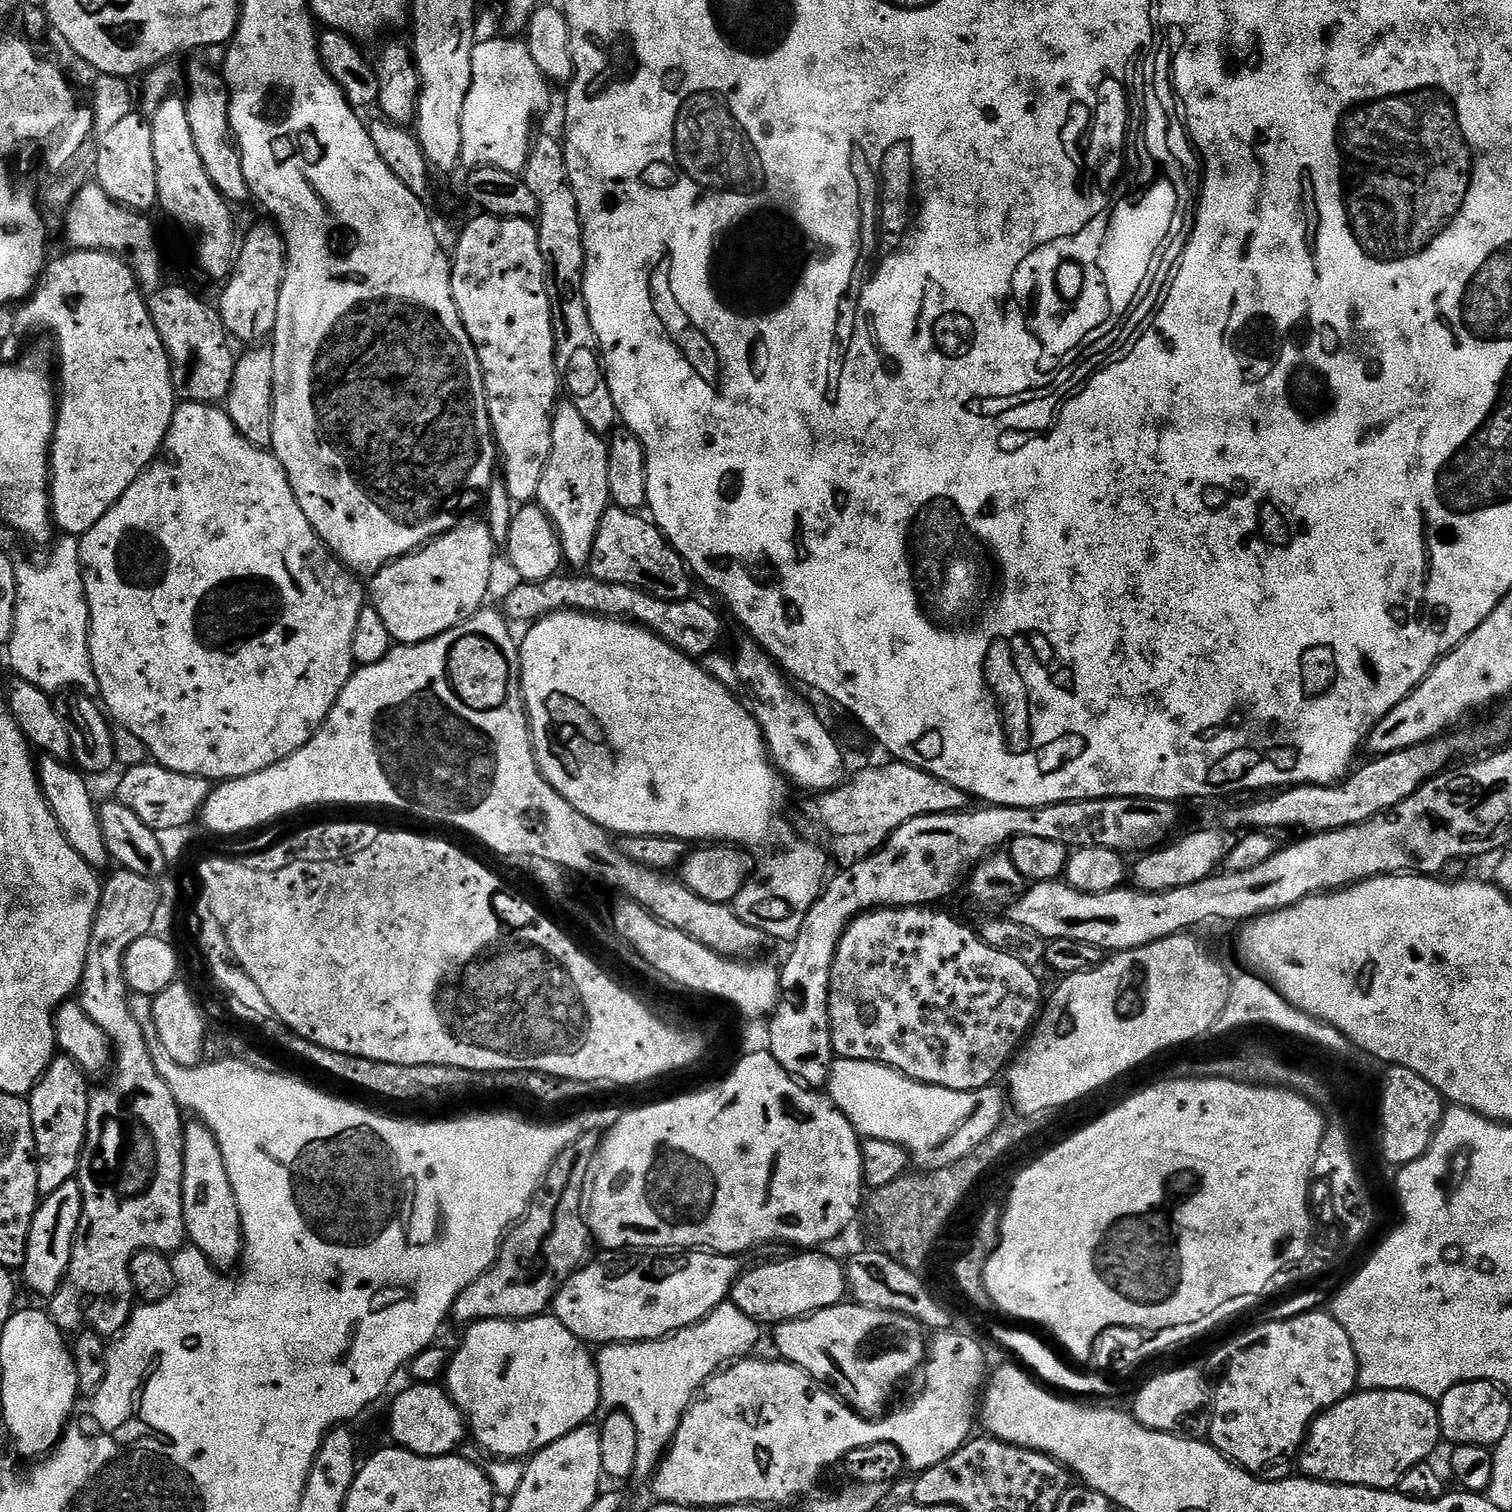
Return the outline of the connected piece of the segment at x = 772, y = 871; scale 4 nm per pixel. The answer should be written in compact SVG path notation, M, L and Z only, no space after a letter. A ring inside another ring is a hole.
M555 612L535 621L532 628L519 641L520 649L520 690L524 693L524 710L528 714L528 727L532 730L532 749L540 772L558 790L560 796L566 798L586 818L590 818L598 827L620 836L709 836L709 841L723 842L728 846L739 846L741 849L764 848L764 861L755 865L749 875L748 883L732 900L731 907L746 922L746 926L754 926L765 937L791 942L802 930L802 922L806 922L806 914L814 906L826 884L824 876L824 860L826 856L819 847L797 838L795 835L784 836L780 833L780 824L772 820L784 808L785 781L775 764L768 759L768 748L764 745L764 735L760 723L752 716L747 707L740 705L736 696L731 696L729 685L718 682L693 657L682 654L677 648L671 648L662 638L646 628L627 620L594 616L590 612Z

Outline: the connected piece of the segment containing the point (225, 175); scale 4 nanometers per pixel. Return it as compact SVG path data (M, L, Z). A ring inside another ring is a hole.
M200 58L189 62L186 103L190 131L194 133L194 146L198 150L198 158L202 158L202 166L206 166L206 174L210 182L222 193L225 200L236 205L246 198L249 199L250 189L246 182L246 174L242 174L242 158L234 143L228 113L229 99L227 83L215 67Z

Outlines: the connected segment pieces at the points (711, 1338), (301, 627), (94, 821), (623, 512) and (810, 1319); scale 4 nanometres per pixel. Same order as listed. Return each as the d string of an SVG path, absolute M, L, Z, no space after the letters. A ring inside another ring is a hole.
M731 1302L719 1304L709 1316L696 1324L665 1336L663 1340L627 1341L618 1344L603 1345L595 1355L596 1369L599 1372L600 1404L603 1411L627 1412L634 1422L634 1430L638 1430L638 1455L634 1457L634 1470L631 1483L647 1485L659 1468L661 1459L668 1451L668 1445L676 1437L678 1426L686 1414L686 1410L696 1399L700 1387L708 1379L716 1375L725 1366L751 1357L760 1340L761 1325L750 1319L738 1306Z
M181 403L170 422L170 430L160 446L156 459L130 485L126 490L126 494L122 494L120 501L87 534L79 537L79 541L80 573L84 579L86 602L88 603L88 645L90 646L90 658L94 666L94 674L100 687L99 699L102 701L107 715L119 727L130 730L130 734L138 734L138 738L142 738L142 742L148 748L149 757L155 763L168 768L170 771L176 771L178 774L201 776L201 778L211 782L237 780L243 776L258 774L262 770L282 762L282 758L298 751L324 725L324 719L330 714L330 710L336 704L338 694L342 694L346 682L354 671L352 643L354 642L354 630L358 627L358 614L366 607L366 588L365 585L363 588L359 584L361 581L332 555L332 551L321 542L320 535L314 530L314 526L310 526L306 514L302 514L302 506L298 506L298 498L294 494L292 484L289 482L286 470L281 466L280 460L271 451L256 448L250 442L246 442L246 438L242 438L242 434L238 434L234 422L228 417L227 411L223 407L216 404Z
M44 758L38 764L38 779L42 794L62 830L66 842L70 842L70 846L74 846L74 850L78 854L82 854L82 858L91 868L103 870L107 864L110 864L108 847L102 838L98 806L86 791L83 775L71 763Z
M609 506L602 514L602 522L598 522L598 534L594 538L592 553L586 565L587 571L602 582L618 582L626 586L635 588L644 588L650 594L654 594L663 600L687 600L693 595L692 584L693 577L690 575L690 569L684 563L682 557L676 552L676 549L668 543L664 533L656 527L651 519L645 518L635 511Z
M841 1302L830 1310L799 1316L797 1320L783 1320L775 1325L772 1340L776 1343L775 1355L779 1359L803 1368L813 1380L831 1386L841 1400L845 1400L865 1418L879 1418L889 1411L888 1403L896 1392L900 1380L919 1369L926 1359L929 1341L924 1340L925 1325L901 1312L871 1308L855 1302Z

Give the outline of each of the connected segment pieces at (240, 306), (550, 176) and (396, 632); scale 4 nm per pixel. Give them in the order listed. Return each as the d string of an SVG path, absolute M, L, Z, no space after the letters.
M256 224L249 230L245 240L243 237L236 254L236 263L232 265L232 274L223 285L224 293L218 303L224 329L233 341L241 340L244 346L267 341L276 331L286 253L279 227L269 224Z
M548 132L541 136L539 133L529 147L522 177L537 198L536 229L544 259L546 294L550 298L552 311L556 369L563 391L566 396L568 392L567 399L578 409L578 414L582 414L590 430L601 434L611 433L617 427L618 417L608 378L604 374L600 343L594 334L584 297L584 231L578 202L574 198L574 186L570 186L570 174L566 170L563 143Z
M461 523L416 551L385 564L371 577L371 607L378 610L397 645L421 644L441 636L462 618L473 616L485 607L488 583L492 580L492 559L498 545L487 523L468 523Z

